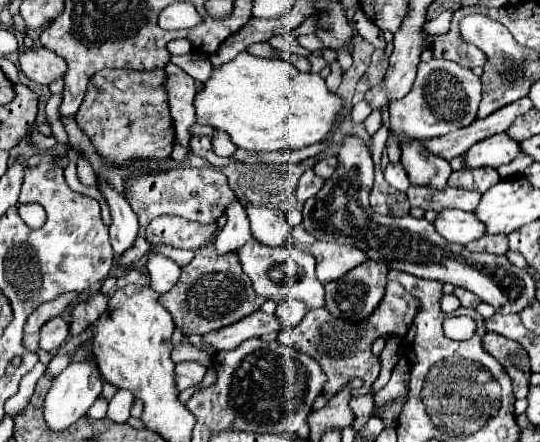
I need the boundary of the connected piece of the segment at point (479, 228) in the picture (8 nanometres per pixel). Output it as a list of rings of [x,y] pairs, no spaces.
[[[453,208],[441,210],[437,214],[433,226],[447,242],[463,244],[463,246],[485,234],[483,224],[479,224],[479,220],[475,220],[473,212],[459,212]]]

